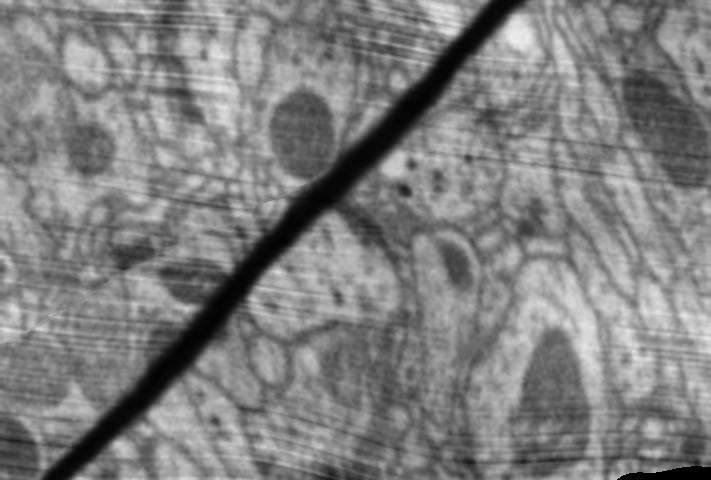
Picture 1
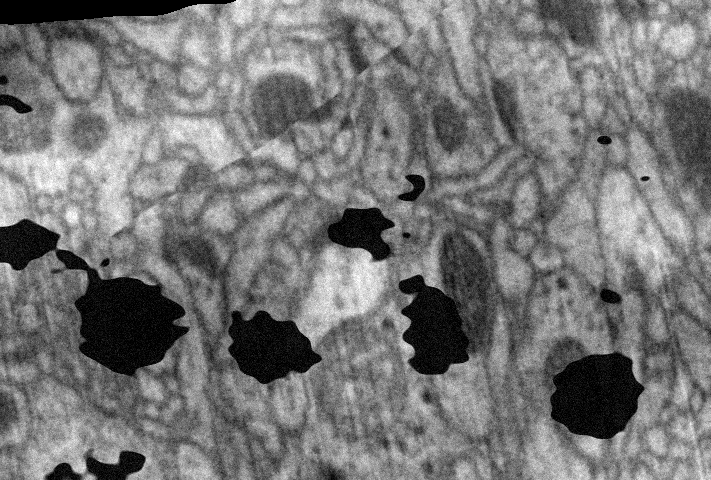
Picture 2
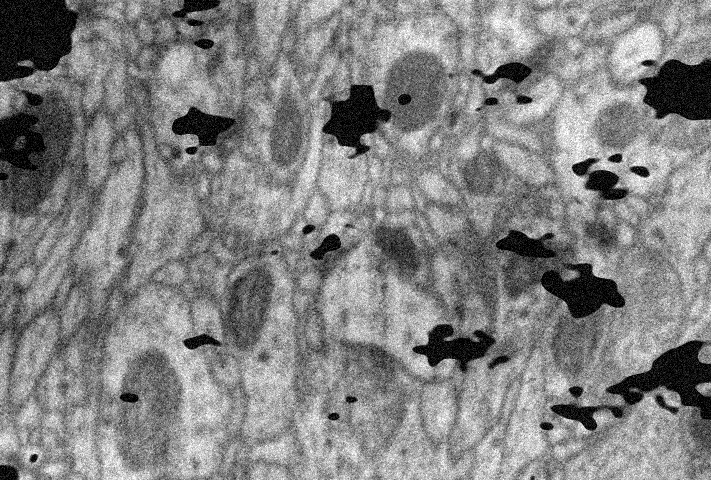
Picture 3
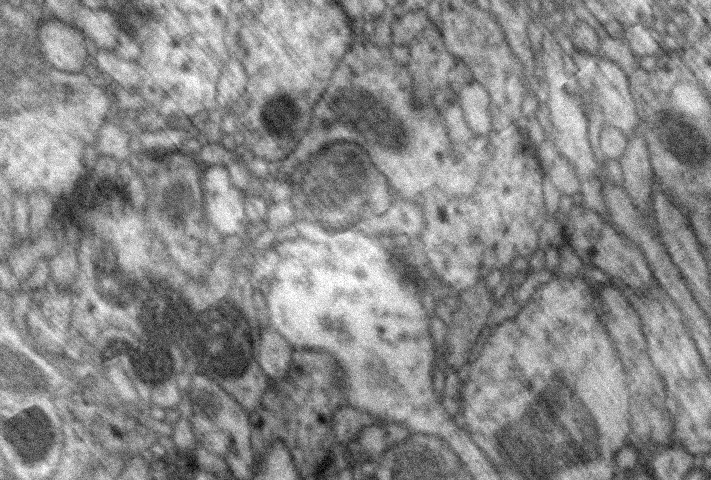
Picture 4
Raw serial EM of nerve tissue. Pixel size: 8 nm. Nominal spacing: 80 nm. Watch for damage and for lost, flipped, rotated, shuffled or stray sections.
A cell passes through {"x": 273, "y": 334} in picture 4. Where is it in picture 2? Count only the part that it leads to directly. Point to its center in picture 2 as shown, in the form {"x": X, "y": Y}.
{"x": 288, "y": 397}

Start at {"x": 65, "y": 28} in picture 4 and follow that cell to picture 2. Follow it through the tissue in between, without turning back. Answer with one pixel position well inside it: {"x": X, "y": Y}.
{"x": 76, "y": 63}

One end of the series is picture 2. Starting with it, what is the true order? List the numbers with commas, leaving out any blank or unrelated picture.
2, 3, 1, 4

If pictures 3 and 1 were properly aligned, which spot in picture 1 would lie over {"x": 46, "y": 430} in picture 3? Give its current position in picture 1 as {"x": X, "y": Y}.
{"x": 655, "y": 409}

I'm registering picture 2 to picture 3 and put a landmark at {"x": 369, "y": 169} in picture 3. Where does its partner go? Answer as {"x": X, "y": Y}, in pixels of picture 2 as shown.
{"x": 355, "y": 161}

